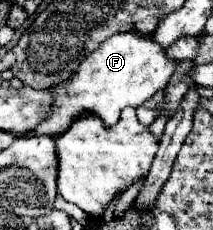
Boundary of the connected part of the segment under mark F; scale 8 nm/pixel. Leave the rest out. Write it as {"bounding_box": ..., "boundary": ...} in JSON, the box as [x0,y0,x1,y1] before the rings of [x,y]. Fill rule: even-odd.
{"bounding_box":[26,32,178,136],"boundary":[[[136,32],[114,34],[112,38],[102,42],[96,52],[82,60],[72,80],[50,88],[54,114],[50,114],[48,120],[42,120],[42,124],[38,124],[38,128],[34,128],[34,132],[28,132],[26,136],[58,136],[66,132],[66,128],[70,128],[70,124],[78,120],[78,116],[84,114],[98,116],[104,128],[110,128],[120,120],[120,112],[126,106],[138,108],[158,90],[164,90],[176,66],[178,62],[166,58],[166,50],[158,46],[152,36],[138,36]]]}

